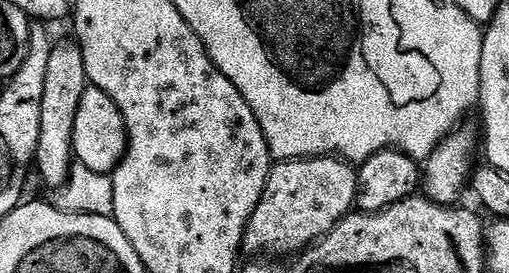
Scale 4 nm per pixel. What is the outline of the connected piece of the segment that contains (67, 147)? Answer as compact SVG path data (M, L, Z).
M75 41L56 42L46 63L46 89L42 95L42 132L38 135L38 152L34 170L51 188L59 188L68 181L68 174L74 165L72 137L74 136L74 116L78 104L89 85L82 52Z

